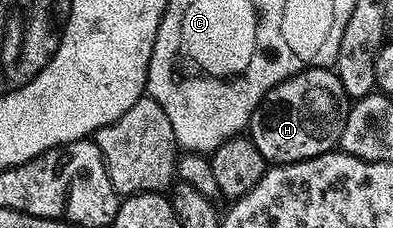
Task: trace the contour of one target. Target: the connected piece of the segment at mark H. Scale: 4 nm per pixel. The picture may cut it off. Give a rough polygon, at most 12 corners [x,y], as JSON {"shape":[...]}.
{"shape":[[331,68],[278,83],[248,120],[265,162],[340,144],[346,96]]}

